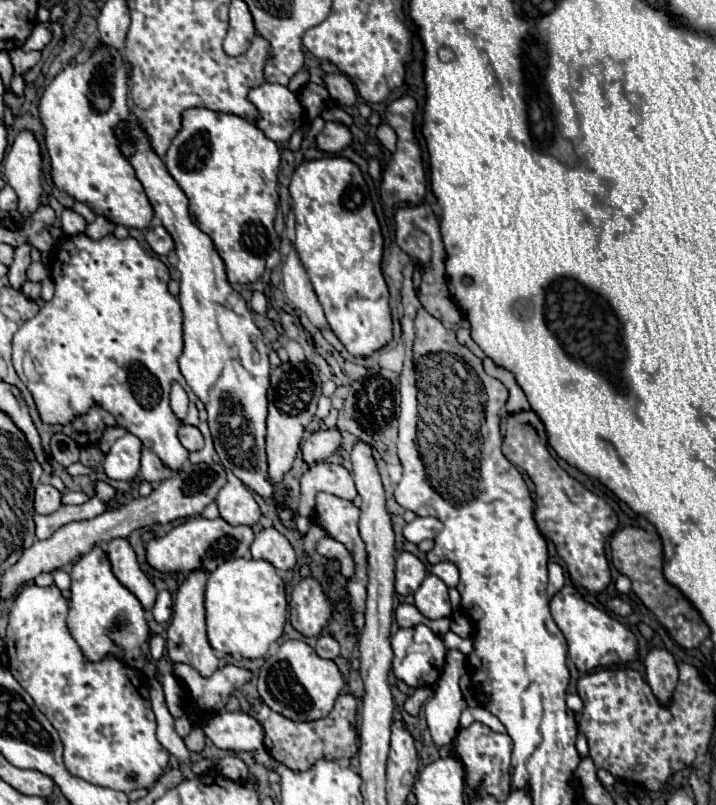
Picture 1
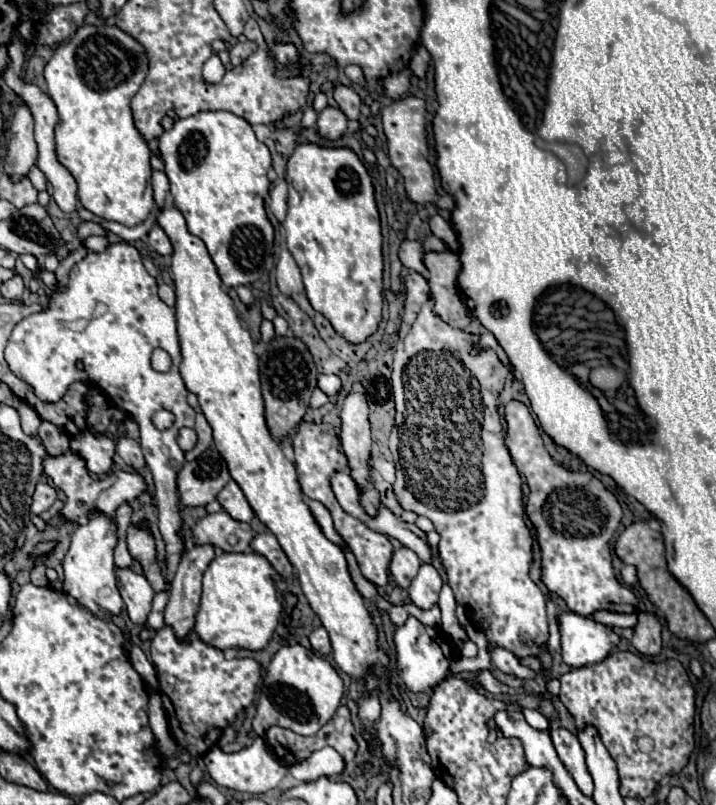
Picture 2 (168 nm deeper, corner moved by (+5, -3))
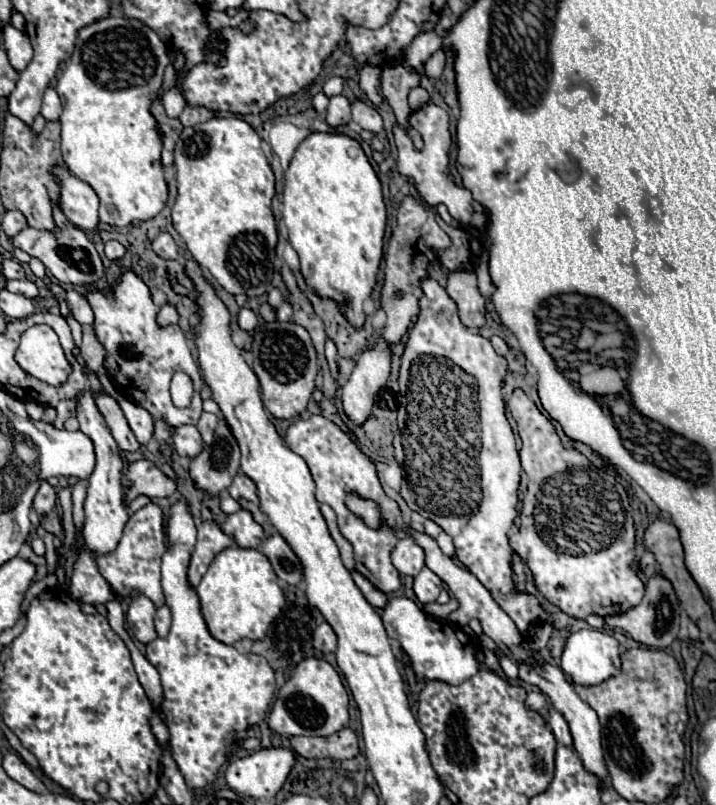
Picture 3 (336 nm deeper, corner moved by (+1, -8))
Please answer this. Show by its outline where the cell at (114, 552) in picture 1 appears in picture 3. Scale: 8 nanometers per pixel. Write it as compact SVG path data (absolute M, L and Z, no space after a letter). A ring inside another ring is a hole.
M137 595L135 599L129 601L127 629L137 641L151 643L153 639L157 639L153 619L155 619L155 607L151 599L147 599L145 595Z

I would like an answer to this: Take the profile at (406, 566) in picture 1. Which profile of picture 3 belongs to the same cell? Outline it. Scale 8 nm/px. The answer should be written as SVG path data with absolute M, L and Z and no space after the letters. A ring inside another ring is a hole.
M403 537L397 541L395 549L391 551L391 563L401 575L411 575L415 577L421 567L425 565L425 553L423 549L415 543L413 537Z

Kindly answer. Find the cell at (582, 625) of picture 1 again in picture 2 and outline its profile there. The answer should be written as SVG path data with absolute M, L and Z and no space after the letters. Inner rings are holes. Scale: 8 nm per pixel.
M569 610L561 612L557 616L557 622L561 634L563 662L571 668L583 668L603 662L621 640L611 626L599 624L593 618Z

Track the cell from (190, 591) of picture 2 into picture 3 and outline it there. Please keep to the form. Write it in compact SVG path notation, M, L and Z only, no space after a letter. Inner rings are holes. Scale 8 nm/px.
M203 521L197 527L197 545L189 565L189 583L193 587L199 585L199 579L205 575L209 563L215 555L227 547L235 545L235 539L221 531L221 525L215 521Z

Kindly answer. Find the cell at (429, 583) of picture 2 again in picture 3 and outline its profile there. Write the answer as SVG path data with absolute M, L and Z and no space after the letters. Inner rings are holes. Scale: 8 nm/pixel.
M423 567L417 575L415 575L415 585L413 585L413 591L417 595L417 599L425 605L425 603L433 603L437 601L437 595L441 593L443 589L443 581L429 569L429 567Z

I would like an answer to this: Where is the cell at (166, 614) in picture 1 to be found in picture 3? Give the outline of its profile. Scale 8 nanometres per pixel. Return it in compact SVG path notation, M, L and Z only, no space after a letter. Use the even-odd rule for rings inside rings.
M165 605L165 607L157 609L157 617L155 617L157 635L159 635L159 637L167 637L169 627L171 627L171 611L169 611L169 607Z

